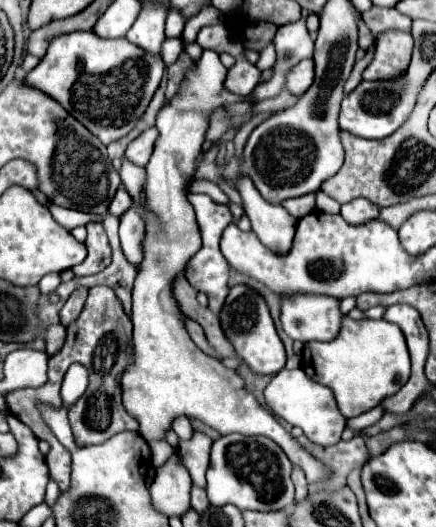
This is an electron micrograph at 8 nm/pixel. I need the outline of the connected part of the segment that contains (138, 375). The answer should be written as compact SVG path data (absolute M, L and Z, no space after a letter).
M203 50L201 58L185 72L179 92L157 114L155 128L159 130L159 136L155 140L151 160L145 166L145 256L139 264L133 286L133 350L131 364L121 376L123 406L139 422L139 434L147 442L163 440L177 416L199 419L223 436L231 432L243 436L267 436L277 442L289 460L305 472L309 484L317 484L331 478L333 470L303 448L279 424L279 420L245 390L245 382L235 370L225 368L219 360L207 356L195 346L183 326L187 316L179 310L179 304L171 294L175 274L183 274L187 270L189 260L201 246L195 212L187 202L187 188L195 178L203 156L209 118L223 104L246 99L225 90L225 78L227 68L221 64L219 54L215 50Z

